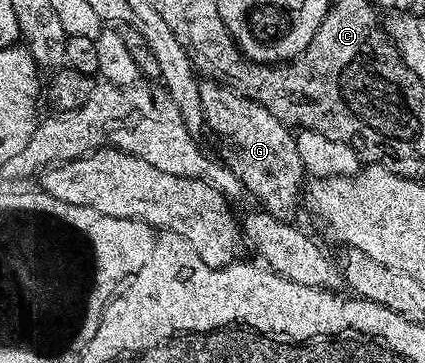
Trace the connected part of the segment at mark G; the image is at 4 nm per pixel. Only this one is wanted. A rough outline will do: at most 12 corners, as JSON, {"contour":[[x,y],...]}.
{"contour":[[199,83],[203,121],[240,187],[282,219],[305,186],[295,134],[269,108]]}

